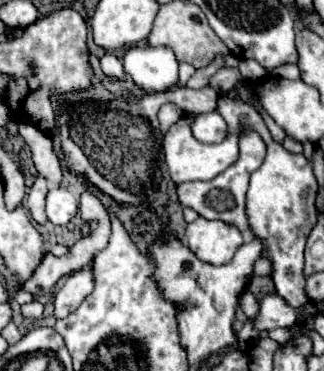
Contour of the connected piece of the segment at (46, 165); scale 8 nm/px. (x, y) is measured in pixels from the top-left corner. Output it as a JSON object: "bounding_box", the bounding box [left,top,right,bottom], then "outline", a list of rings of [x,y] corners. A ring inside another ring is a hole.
{"bounding_box":[18,122,62,184],"outline":[[[18,122],[18,132],[32,150],[32,158],[34,158],[34,166],[36,166],[38,174],[42,174],[46,180],[58,184],[62,178],[62,162],[54,150],[52,138],[46,136],[42,130],[38,130],[30,122]]]}

